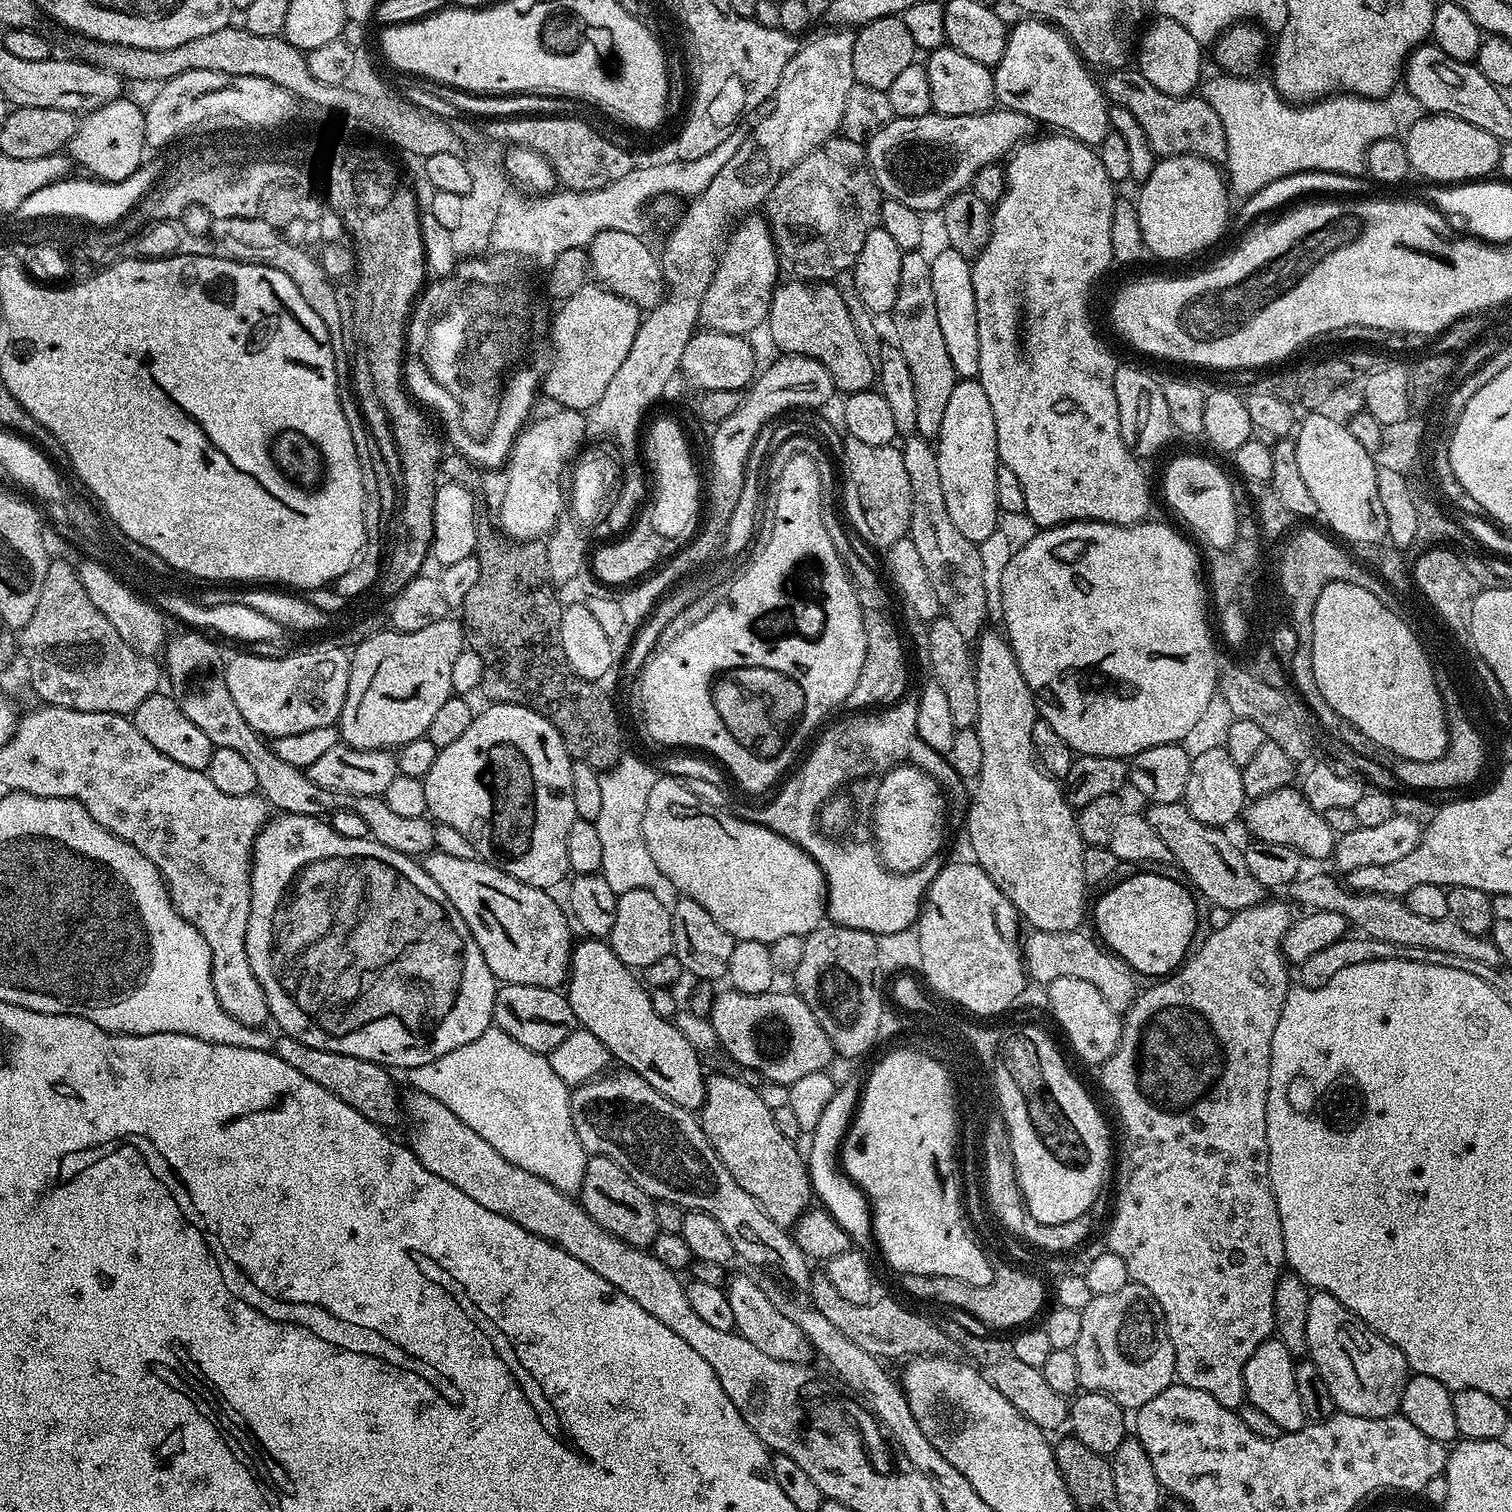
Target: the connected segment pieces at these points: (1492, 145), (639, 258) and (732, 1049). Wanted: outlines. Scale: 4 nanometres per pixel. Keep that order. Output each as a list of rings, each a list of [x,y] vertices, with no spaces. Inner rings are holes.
[[[1435,114],[1422,116],[1421,120],[1413,122],[1404,140],[1415,175],[1425,176],[1425,181],[1437,185],[1449,186],[1483,181],[1499,169],[1502,144],[1494,138],[1494,134],[1486,134],[1486,130],[1470,122],[1462,122],[1462,118]]]
[[[602,230],[588,245],[588,267],[595,283],[609,288],[614,294],[626,298],[641,310],[658,306],[664,301],[666,285],[664,272],[655,251],[651,252],[634,232]]]
[[[773,990],[762,994],[742,994],[733,991],[731,995],[717,995],[713,999],[710,1019],[719,1047],[728,1051],[728,1056],[734,1063],[741,1064],[742,1067],[749,1068],[760,1076],[765,1076],[772,1084],[787,1086],[798,1082],[798,1078],[803,1078],[805,1074],[825,1071],[829,1067],[827,1064],[834,1060],[832,1043],[826,1030],[822,1030],[810,1006],[806,1006],[806,1002],[801,996],[797,996],[795,991]]]

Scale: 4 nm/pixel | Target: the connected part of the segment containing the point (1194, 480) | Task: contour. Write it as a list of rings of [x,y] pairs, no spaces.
[[[1180,456],[1170,461],[1164,472],[1164,496],[1212,550],[1228,550],[1237,543],[1236,496],[1227,474],[1214,461],[1204,456]]]

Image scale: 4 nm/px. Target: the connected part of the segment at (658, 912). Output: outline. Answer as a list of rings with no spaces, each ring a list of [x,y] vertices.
[[[651,887],[626,890],[617,895],[614,926],[606,937],[606,943],[618,954],[627,968],[643,970],[650,962],[669,955],[672,950],[672,913],[669,905],[663,904]]]

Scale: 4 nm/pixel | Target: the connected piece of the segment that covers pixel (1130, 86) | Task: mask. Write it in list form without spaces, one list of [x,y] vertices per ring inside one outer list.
[[[1112,70],[1102,80],[1105,97],[1112,104],[1122,106],[1134,114],[1135,120],[1142,125],[1150,146],[1157,157],[1197,156],[1203,160],[1224,162],[1226,156],[1226,132],[1218,114],[1199,94],[1190,96],[1171,96],[1162,94],[1158,86],[1153,86],[1139,70]]]

